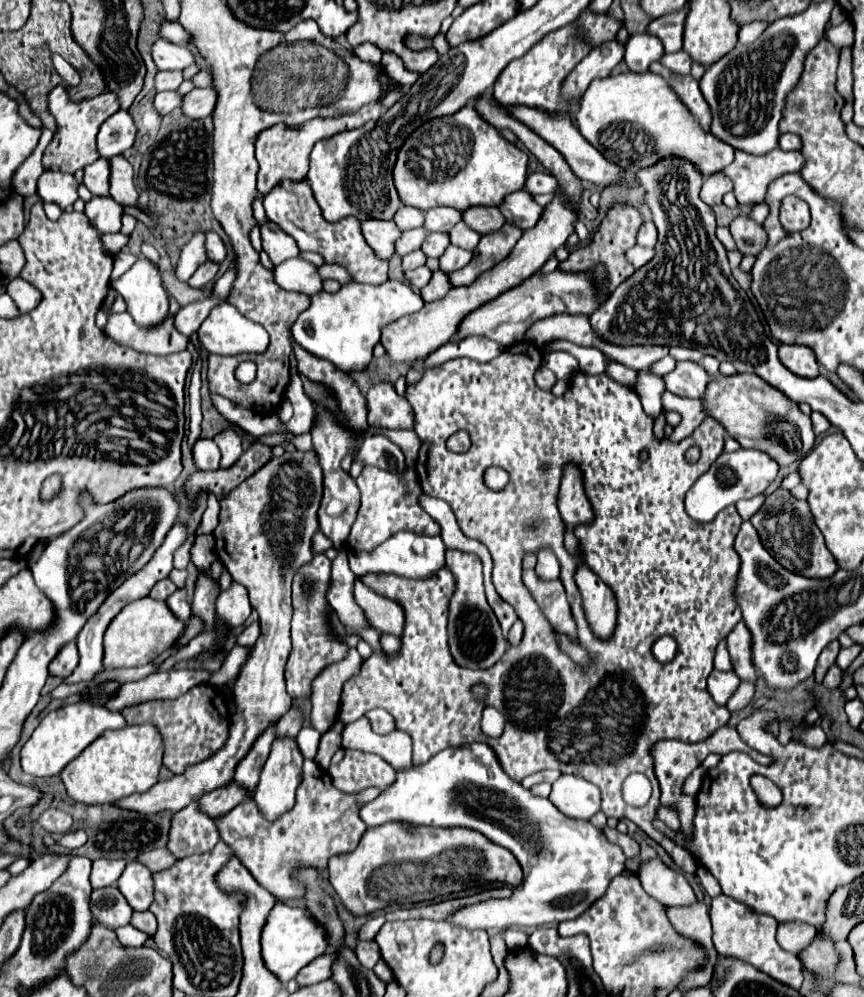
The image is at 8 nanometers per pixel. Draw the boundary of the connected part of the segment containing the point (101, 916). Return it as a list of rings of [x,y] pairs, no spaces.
[[[107,886],[101,890],[93,890],[91,912],[99,924],[115,930],[129,924],[133,908],[127,904],[125,896],[119,892],[117,886]]]

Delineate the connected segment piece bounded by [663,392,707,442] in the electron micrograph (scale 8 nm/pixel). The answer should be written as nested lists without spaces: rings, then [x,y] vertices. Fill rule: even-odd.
[[[671,392],[663,394],[663,406],[667,410],[675,410],[681,415],[680,425],[674,428],[669,440],[679,442],[687,438],[705,418],[707,412],[703,412],[703,400],[691,400],[691,398],[679,398]]]

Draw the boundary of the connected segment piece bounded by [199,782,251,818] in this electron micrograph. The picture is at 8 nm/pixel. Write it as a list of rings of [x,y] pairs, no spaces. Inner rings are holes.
[[[235,782],[227,784],[227,788],[217,788],[215,792],[207,792],[207,796],[203,796],[199,800],[199,808],[209,814],[211,818],[219,818],[225,812],[233,810],[239,802],[249,800],[251,796],[247,796],[247,792],[243,792],[243,788],[239,788]]]

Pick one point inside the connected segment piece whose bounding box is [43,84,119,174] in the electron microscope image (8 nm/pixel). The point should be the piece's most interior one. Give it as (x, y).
(73, 147)

